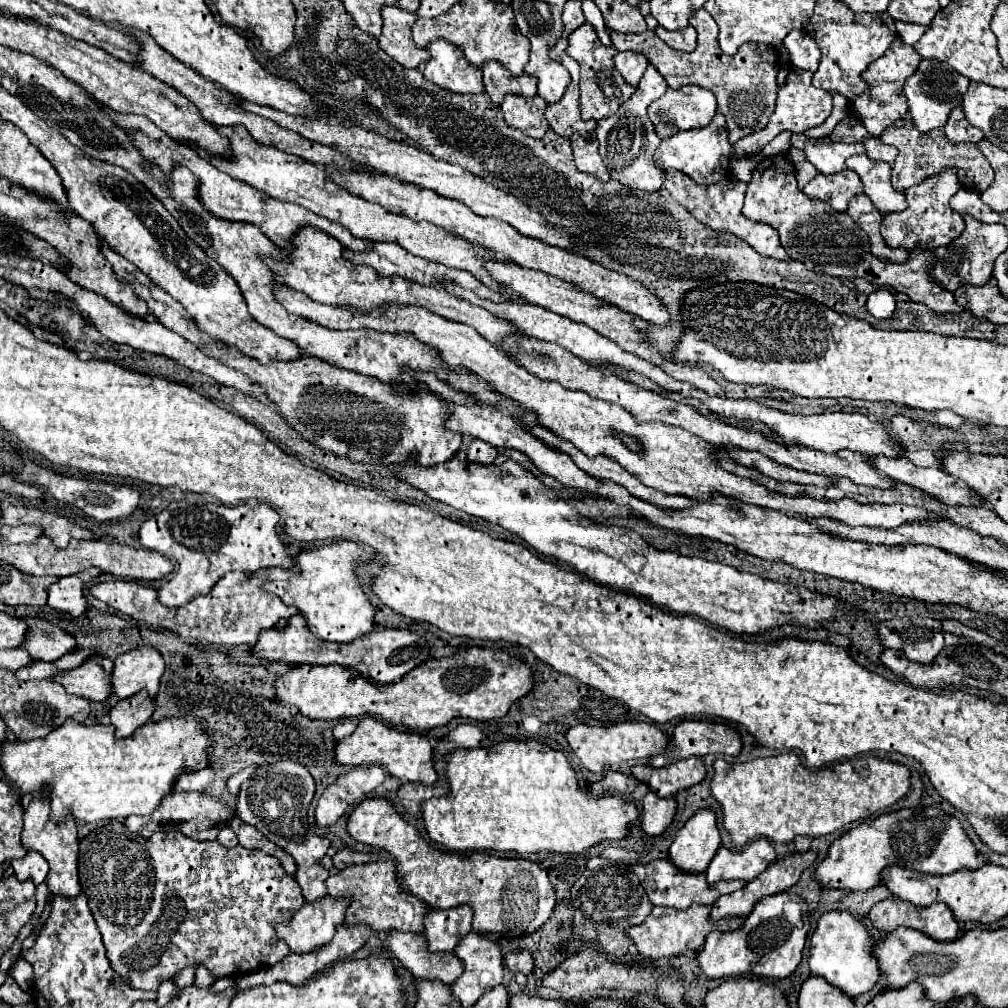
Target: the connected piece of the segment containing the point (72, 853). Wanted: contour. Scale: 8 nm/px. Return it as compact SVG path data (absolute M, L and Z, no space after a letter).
M48 788L42 792L40 798L32 798L26 814L24 814L24 830L22 830L22 844L28 850L40 852L46 862L50 864L48 872L48 888L52 894L58 896L76 896L80 894L78 884L78 834L76 834L76 822L72 816L64 818L62 822L54 822L48 818L50 814L50 792Z

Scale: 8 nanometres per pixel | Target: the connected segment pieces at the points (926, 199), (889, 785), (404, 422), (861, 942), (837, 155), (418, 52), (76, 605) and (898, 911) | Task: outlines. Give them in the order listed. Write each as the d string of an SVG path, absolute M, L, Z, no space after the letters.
M946 166L944 172L938 172L926 180L922 180L920 184L916 184L914 188L906 188L904 196L908 200L908 208L892 214L886 214L882 218L882 238L886 240L886 244L890 248L906 248L906 250L914 250L914 248L922 248L922 250L930 250L930 248L940 248L950 244L952 240L956 240L956 236L960 236L960 232L964 230L964 220L958 212L954 212L948 204L948 200L960 190L960 182L958 182L958 174L954 166Z
M786 752L786 754L778 754L778 756L772 756L772 758L758 758L758 760L752 760L752 762L744 762L744 764L730 764L726 760L716 760L714 762L714 780L712 780L712 796L718 800L718 804L722 806L724 810L724 828L730 832L732 836L732 842L738 850L742 850L744 846L748 846L750 842L758 840L758 838L768 838L772 842L792 842L796 836L824 836L824 834L832 834L832 832L838 832L842 830L846 824L850 822L856 822L856 820L864 820L864 818L870 818L874 816L876 812L884 810L884 808L890 808L892 804L896 804L900 798L906 796L906 792L910 790L910 768L904 766L904 764L896 764L896 762L890 762L890 760L884 760L884 758L876 758L876 756L856 756L852 760L846 760L846 762L840 762L836 766L830 766L830 768L822 768L820 772L812 772L808 768L804 768L800 764L800 758L796 752Z
M310 356L292 360L292 364L260 362L258 368L248 366L246 374L266 390L268 400L276 404L296 432L316 446L354 462L388 466L404 460L408 452L420 452L420 464L440 464L450 460L462 444L462 434L444 426L450 418L450 408L426 388L398 394L374 376L336 368Z
M826 912L818 920L818 928L810 940L810 970L816 976L826 978L830 984L842 988L848 996L856 998L874 988L880 978L880 968L872 946L876 940L870 938L866 926L848 912Z
M808 140L804 146L804 154L806 154L806 160L812 162L820 174L836 174L846 168L844 166L846 158L850 158L852 154L864 154L864 146L840 144L840 142L824 144L816 140Z
M384 6L382 8L382 34L378 38L380 48L388 52L398 64L404 64L404 68L416 68L428 60L428 50L418 48L412 40L410 28L416 22L416 14L410 14L396 6Z
M90 568L74 576L58 578L48 590L48 606L60 612L68 612L74 618L82 616L88 610L88 602L84 598L84 586L98 574L100 574L98 568Z
M888 898L878 902L868 912L868 918L874 928L884 934L894 932L898 926L914 928L928 934L934 940L948 942L958 938L958 922L946 904L930 904L928 908L916 908L900 898Z

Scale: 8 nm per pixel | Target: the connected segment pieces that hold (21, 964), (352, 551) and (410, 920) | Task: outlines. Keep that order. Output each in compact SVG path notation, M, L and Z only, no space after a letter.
M21 954L19 955L15 966L11 968L9 972L12 973L10 975L16 980L16 983L22 988L22 990L31 990L28 988L32 987L34 984L33 968L31 964L22 958Z
M334 542L322 548L306 550L296 558L298 572L272 578L266 572L266 590L282 598L284 604L296 606L306 616L310 632L330 642L352 642L374 630L374 606L366 598L360 580L356 578L358 558L376 558L376 552L366 544Z
M380 860L374 864L352 864L346 866L340 874L330 876L326 880L328 894L338 898L350 898L350 906L346 912L346 922L356 924L364 922L376 932L424 932L424 914L430 910L424 900L404 892L396 878L396 862L394 860Z

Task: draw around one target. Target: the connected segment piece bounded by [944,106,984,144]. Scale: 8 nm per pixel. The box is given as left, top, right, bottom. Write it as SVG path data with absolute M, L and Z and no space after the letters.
M956 106L950 116L948 116L948 122L944 126L944 132L948 136L948 140L952 142L980 142L984 138L984 132L980 132L976 126L972 126L966 116L964 116L964 110L962 106Z

